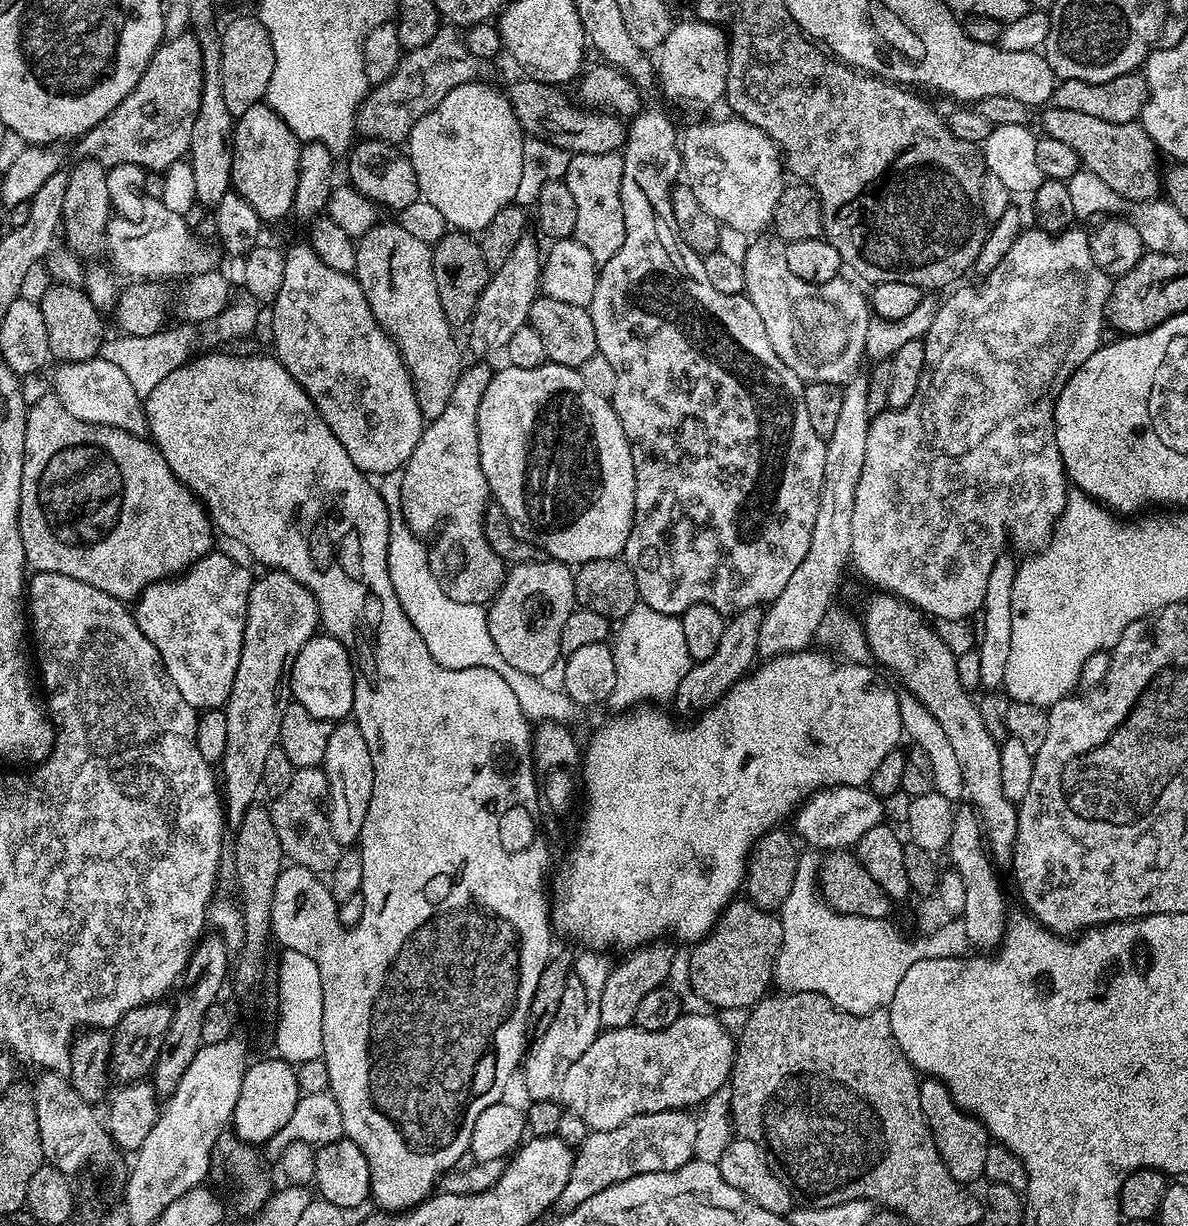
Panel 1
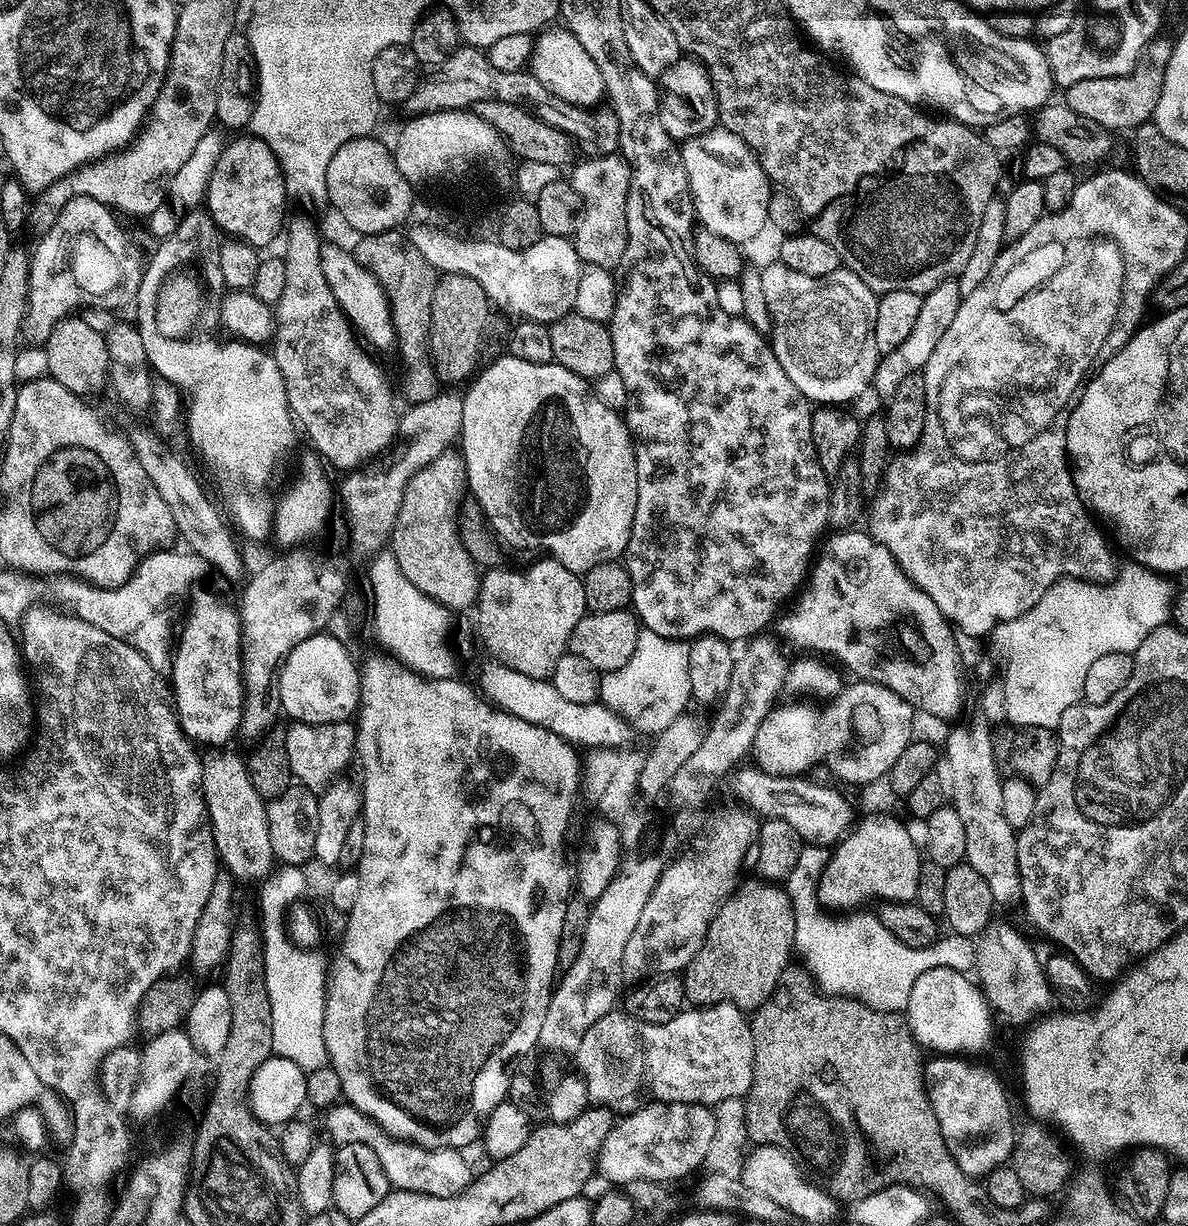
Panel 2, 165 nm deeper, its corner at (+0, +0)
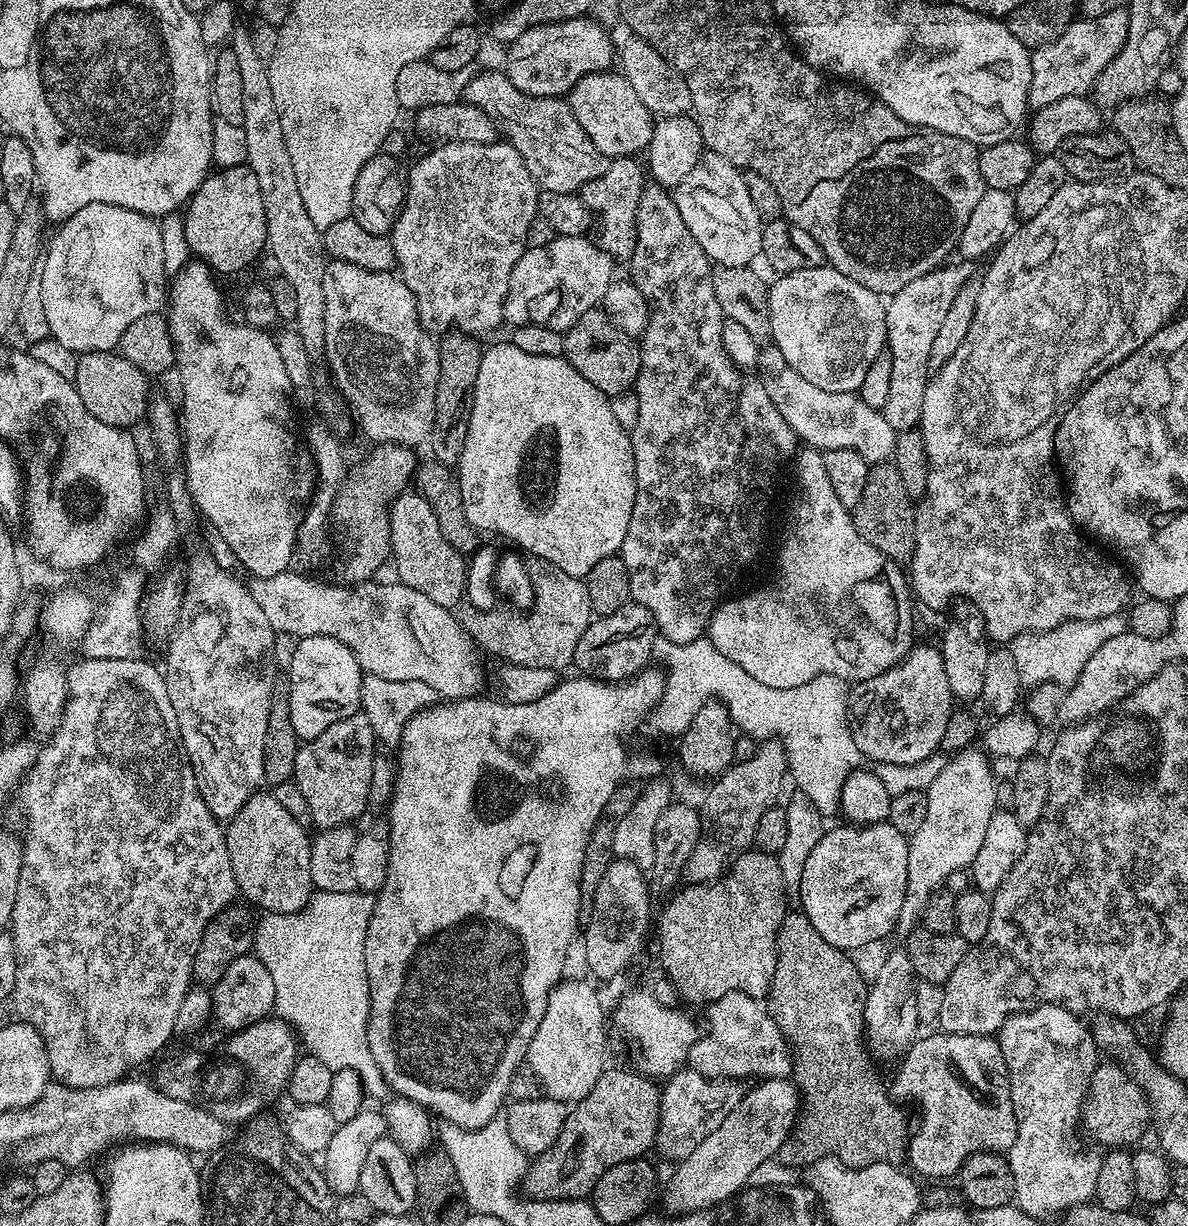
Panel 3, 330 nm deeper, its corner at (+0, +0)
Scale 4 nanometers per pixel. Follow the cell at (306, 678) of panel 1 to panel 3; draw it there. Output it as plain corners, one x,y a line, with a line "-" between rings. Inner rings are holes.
310,636
295,641
296,649
292,652
292,665
286,669
290,682
290,722
294,722
294,730
301,741
313,740
322,734
334,722
342,722
342,718
350,718
350,714
361,711
360,695
365,673
361,671
358,658
342,642
334,638

